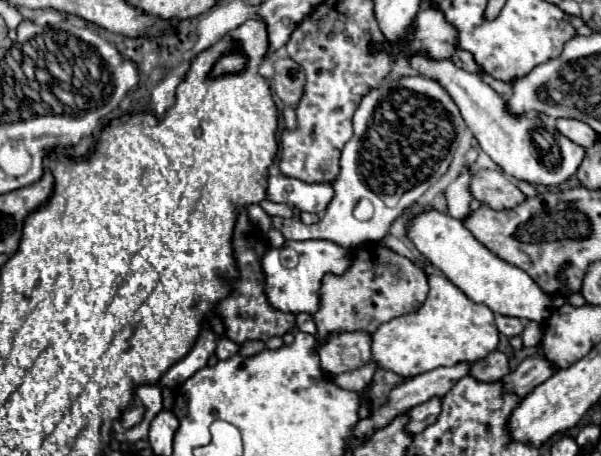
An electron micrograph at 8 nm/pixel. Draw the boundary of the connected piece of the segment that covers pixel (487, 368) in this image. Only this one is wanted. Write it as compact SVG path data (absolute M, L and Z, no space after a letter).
M498 350L490 352L484 360L478 360L470 368L470 376L480 380L480 382L498 382L508 372L510 372L508 358L502 352L498 352Z

